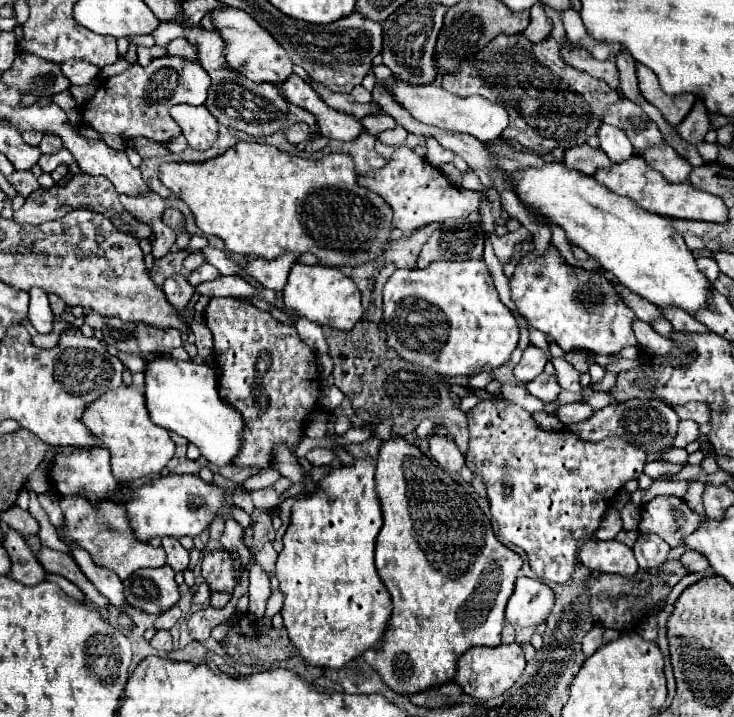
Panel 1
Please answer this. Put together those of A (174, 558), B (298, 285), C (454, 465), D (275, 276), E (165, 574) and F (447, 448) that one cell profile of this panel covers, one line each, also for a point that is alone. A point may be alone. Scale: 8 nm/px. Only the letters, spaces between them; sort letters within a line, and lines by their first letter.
A
B
C F
D
E

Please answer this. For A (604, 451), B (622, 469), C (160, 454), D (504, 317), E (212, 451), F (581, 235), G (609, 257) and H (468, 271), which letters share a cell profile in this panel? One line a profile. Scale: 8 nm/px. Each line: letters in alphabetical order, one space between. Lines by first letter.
A B
C
D H
E
F G

